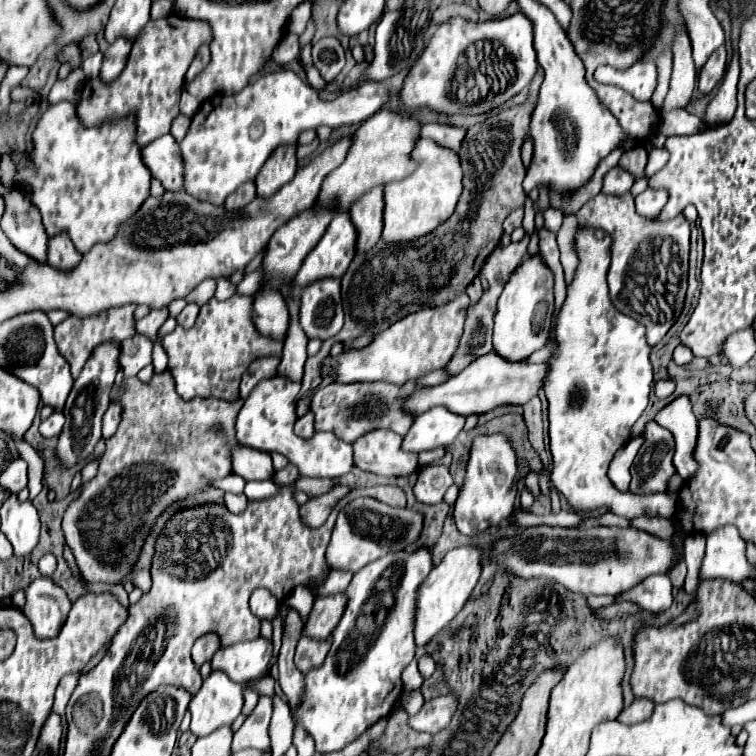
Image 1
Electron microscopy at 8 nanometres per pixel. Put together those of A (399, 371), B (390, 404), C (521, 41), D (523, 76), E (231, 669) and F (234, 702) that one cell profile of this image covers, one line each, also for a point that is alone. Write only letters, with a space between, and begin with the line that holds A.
A
B
C D
E
F

